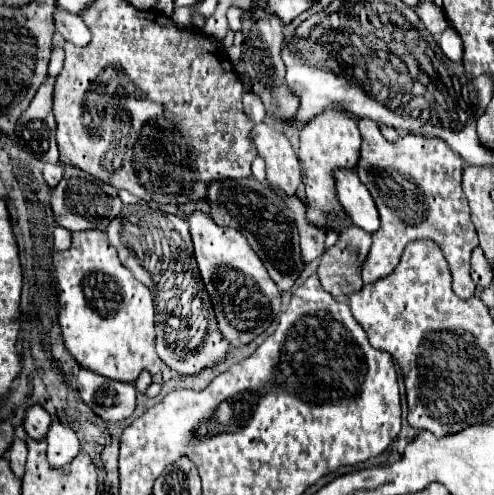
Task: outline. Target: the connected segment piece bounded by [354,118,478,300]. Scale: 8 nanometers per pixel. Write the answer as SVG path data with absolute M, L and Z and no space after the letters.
M370 118L358 120L360 132L362 132L362 152L360 152L360 168L356 164L356 174L360 176L362 184L370 190L376 208L380 212L380 228L372 234L372 248L368 254L368 262L362 270L362 280L364 282L376 282L392 272L396 264L400 262L402 250L408 242L418 240L418 238L432 238L436 244L440 244L452 272L452 290L458 298L472 298L476 294L476 284L470 276L470 256L472 250L478 246L478 236L476 228L470 218L470 208L468 200L462 192L462 158L448 148L448 144L440 138L428 138L428 136L418 136L418 134L406 134L396 142L388 142L378 124Z

